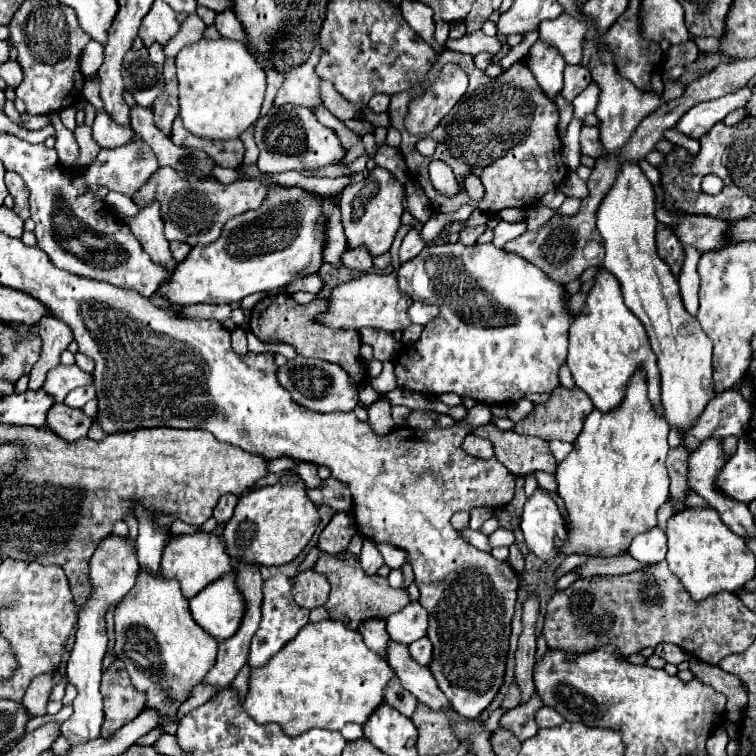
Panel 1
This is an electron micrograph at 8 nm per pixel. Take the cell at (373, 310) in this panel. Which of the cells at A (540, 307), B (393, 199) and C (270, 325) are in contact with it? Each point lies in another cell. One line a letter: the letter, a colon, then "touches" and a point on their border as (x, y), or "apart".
A: touches (400, 289)
B: apart
C: touches (331, 326)

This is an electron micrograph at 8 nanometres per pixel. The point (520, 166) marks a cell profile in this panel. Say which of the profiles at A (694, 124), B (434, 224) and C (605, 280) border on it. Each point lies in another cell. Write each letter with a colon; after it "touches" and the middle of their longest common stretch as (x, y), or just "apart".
A: apart
B: touches (443, 214)
C: apart

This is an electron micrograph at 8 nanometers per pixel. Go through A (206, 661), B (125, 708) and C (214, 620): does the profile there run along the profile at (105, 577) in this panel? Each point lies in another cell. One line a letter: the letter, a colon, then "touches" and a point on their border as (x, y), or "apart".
A: touches (131, 586)
B: touches (100, 682)
C: apart

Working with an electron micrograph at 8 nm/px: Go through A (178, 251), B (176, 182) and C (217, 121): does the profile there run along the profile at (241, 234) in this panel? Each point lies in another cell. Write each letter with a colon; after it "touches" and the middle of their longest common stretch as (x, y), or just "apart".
A: touches (185, 256)
B: touches (230, 219)
C: apart

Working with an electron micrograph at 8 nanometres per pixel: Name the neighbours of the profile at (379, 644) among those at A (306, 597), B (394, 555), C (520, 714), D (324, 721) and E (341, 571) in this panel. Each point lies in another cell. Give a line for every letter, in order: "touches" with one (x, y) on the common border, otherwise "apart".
A: apart
B: apart
C: apart
D: touches (369, 648)
E: touches (369, 618)

